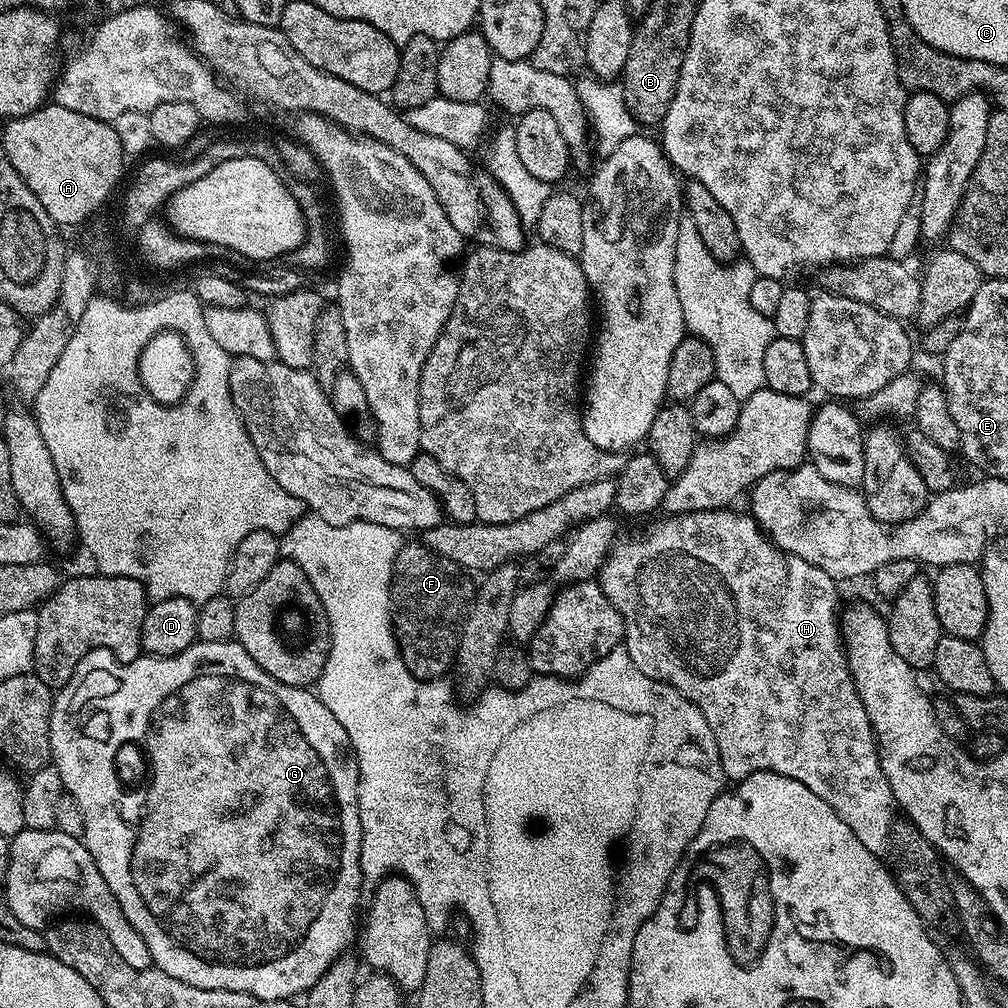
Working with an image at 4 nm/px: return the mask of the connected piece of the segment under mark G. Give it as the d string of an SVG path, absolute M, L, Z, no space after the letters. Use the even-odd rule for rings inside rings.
M232 640L191 644L177 656L141 654L134 662L123 664L105 648L94 650L78 662L78 670L55 693L50 714L51 763L58 770L67 795L82 806L84 845L94 858L110 894L118 898L122 914L130 926L142 934L142 942L150 949L155 967L170 978L178 978L202 990L245 992L259 1000L288 1000L307 993L326 974L332 963L353 947L358 936L356 907L360 904L360 847L362 826L358 814L358 778L356 753L342 730L342 722L334 718L319 695L308 688L295 688L278 682L241 644Z

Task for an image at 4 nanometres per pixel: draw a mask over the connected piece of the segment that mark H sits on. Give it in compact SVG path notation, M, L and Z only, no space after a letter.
M715 508L705 512L687 512L681 516L669 515L664 518L668 520L654 525L652 532L646 533L641 540L628 540L620 545L617 543L605 555L598 573L598 583L624 623L623 647L627 648L634 666L638 666L642 674L676 688L690 702L694 702L698 710L702 710L702 718L706 718L706 722L710 722L710 730L714 730L718 758L729 781L742 781L755 772L773 772L794 778L794 782L802 782L806 790L811 790L815 796L822 798L822 802L829 804L834 814L838 814L838 818L842 818L842 822L854 830L858 842L862 842L870 854L887 857L888 847L892 848L894 844L892 823L898 817L898 805L886 774L882 774L876 735L870 726L870 718L866 718L866 706L862 706L862 698L856 689L852 671L848 668L848 654L844 651L840 635L842 603L836 593L837 581L826 574L826 570L818 570L818 566L810 566L810 562L783 552L760 531L760 525L751 515L744 513L743 516L740 512L732 511L736 510Z

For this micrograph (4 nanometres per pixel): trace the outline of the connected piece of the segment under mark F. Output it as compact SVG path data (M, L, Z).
M401 543L394 558L388 598L394 643L414 679L439 680L447 668L449 671L453 667L460 631L474 595L473 581L467 578L465 569L430 550L424 543Z

